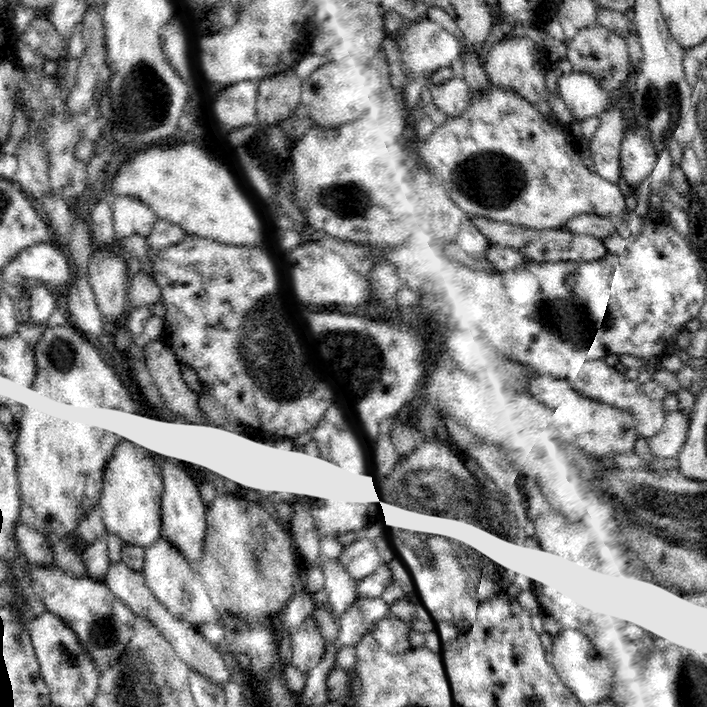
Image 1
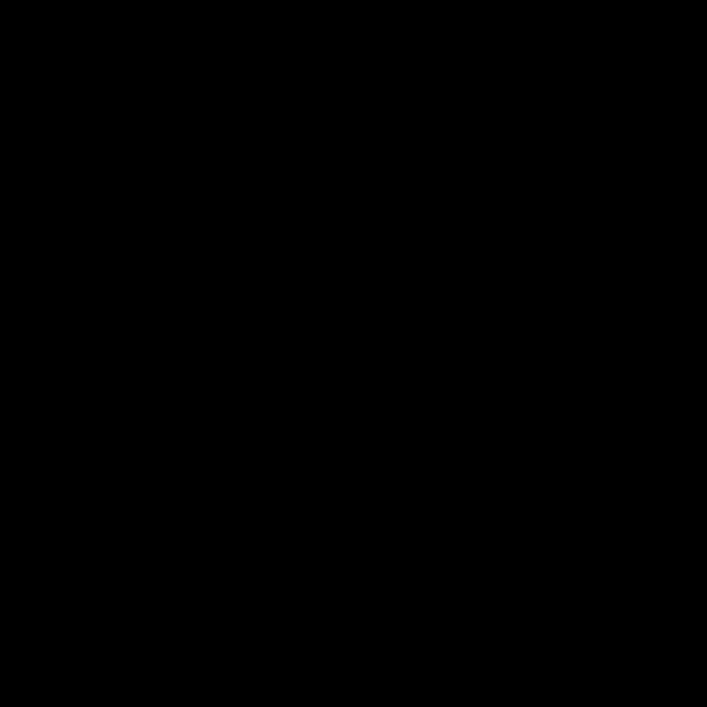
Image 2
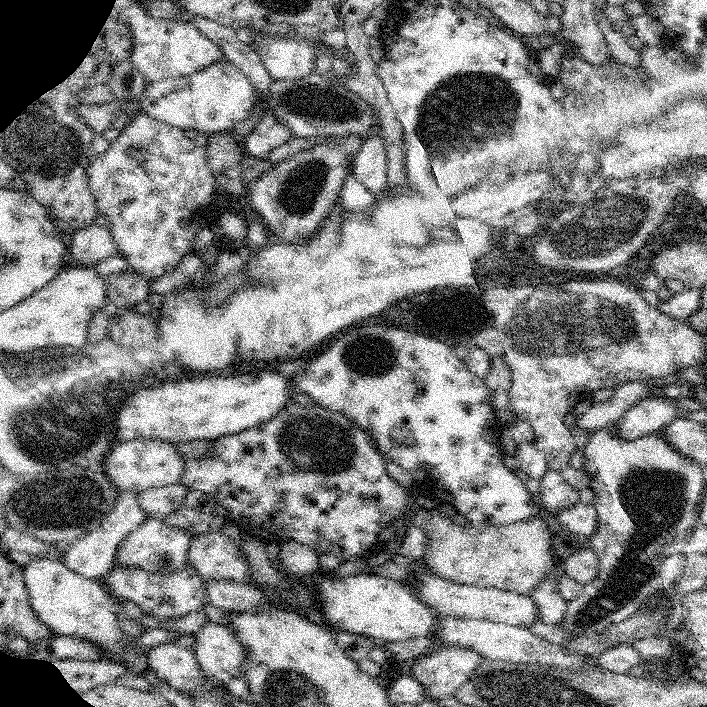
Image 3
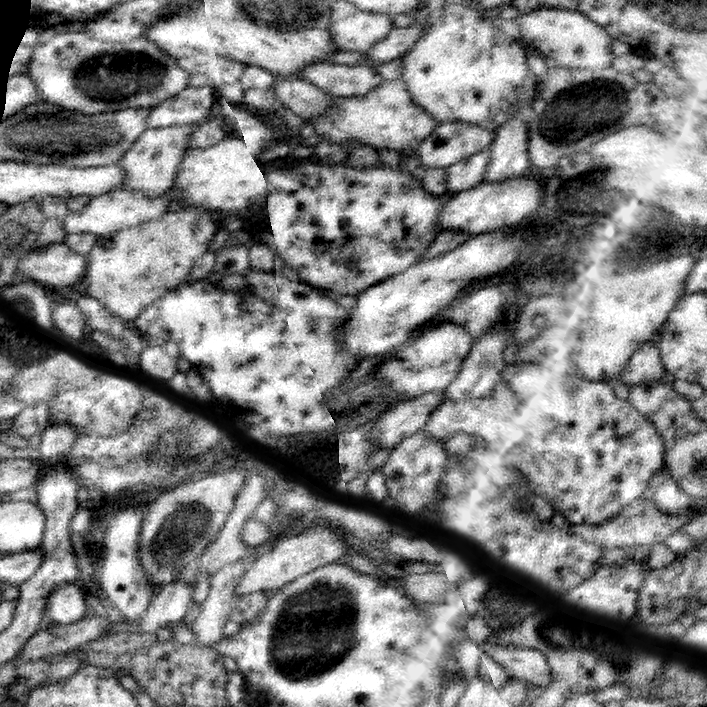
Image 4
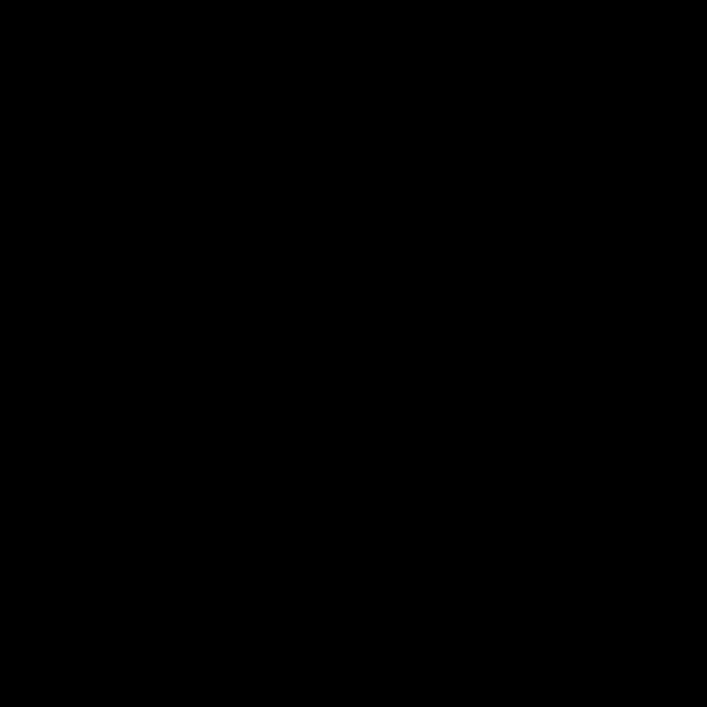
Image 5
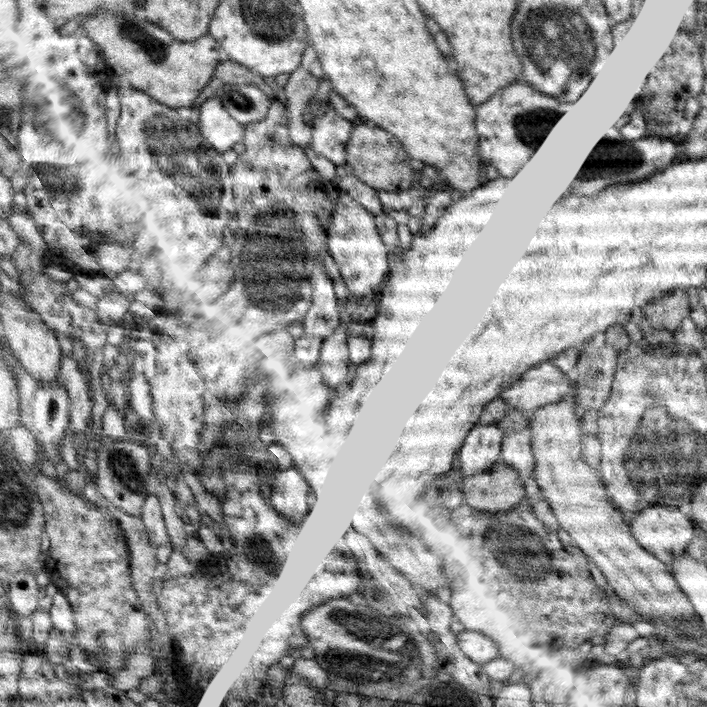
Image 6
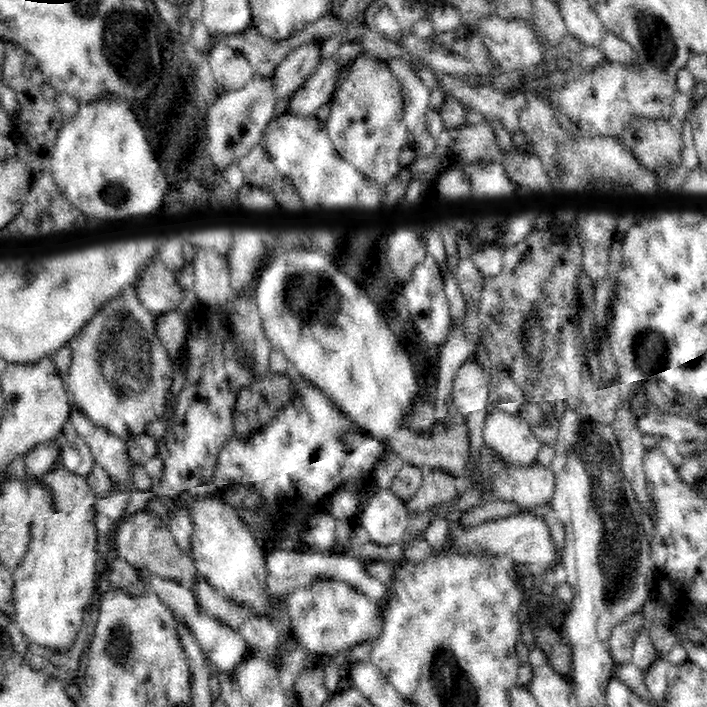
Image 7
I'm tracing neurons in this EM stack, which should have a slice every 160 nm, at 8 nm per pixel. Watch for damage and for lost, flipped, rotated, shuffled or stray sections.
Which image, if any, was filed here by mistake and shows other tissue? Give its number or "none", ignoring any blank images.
6

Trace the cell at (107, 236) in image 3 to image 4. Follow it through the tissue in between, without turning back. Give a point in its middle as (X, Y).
(645, 364)

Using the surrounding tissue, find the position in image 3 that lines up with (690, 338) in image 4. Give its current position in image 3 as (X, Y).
(23, 259)

